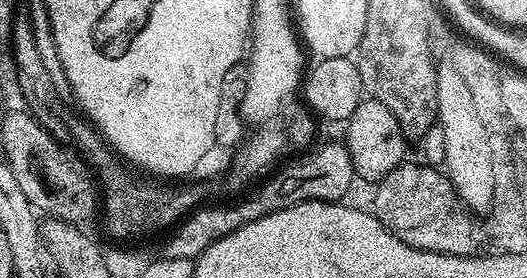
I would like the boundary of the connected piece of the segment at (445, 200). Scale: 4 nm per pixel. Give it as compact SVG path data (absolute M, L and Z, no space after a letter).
M402 162L376 183L371 212L409 247L437 253L453 251L474 255L479 242L477 220L452 191L448 178L436 167L420 163Z

